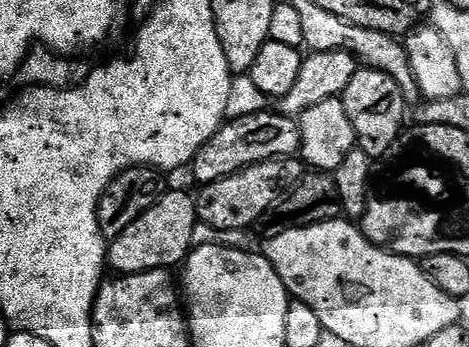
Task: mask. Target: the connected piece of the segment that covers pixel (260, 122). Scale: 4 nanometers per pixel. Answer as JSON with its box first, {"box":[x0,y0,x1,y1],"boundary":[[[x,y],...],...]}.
{"box":[190,112,300,186],"boundary":[[[265,112],[245,118],[233,118],[225,121],[213,138],[206,140],[206,144],[190,164],[190,171],[192,170],[200,186],[208,186],[211,182],[237,174],[238,171],[259,162],[295,155],[299,149],[300,124],[295,117],[279,112]]]}

